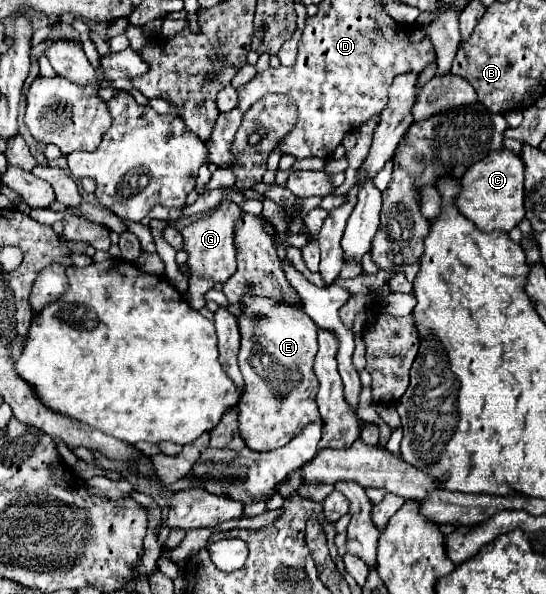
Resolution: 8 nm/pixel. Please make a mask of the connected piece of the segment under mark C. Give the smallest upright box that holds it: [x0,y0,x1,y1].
[454,149,524,231]

